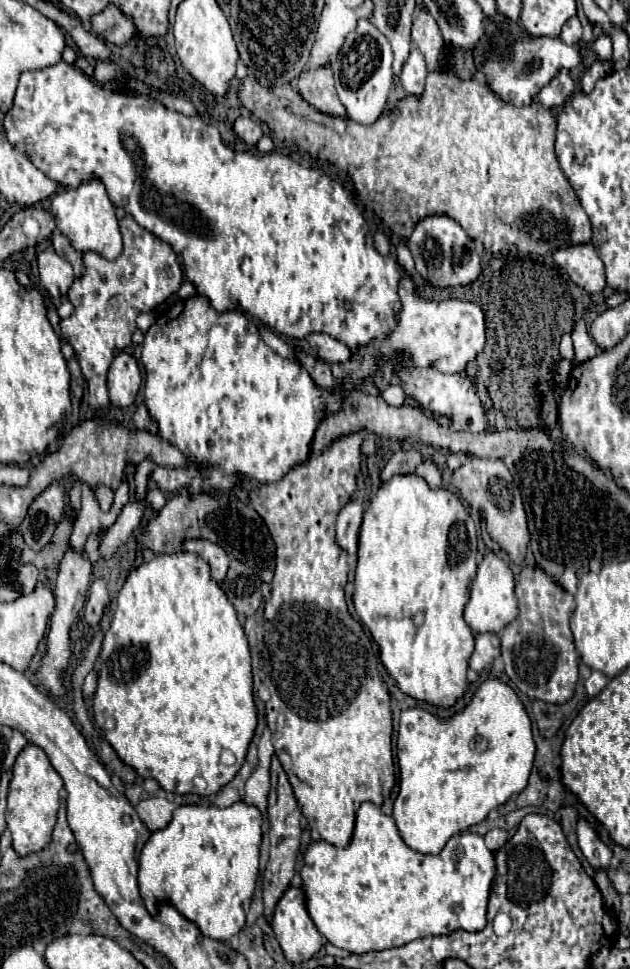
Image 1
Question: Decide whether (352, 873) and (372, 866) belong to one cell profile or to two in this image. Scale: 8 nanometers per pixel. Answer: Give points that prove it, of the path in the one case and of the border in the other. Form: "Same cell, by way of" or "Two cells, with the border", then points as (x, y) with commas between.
Same cell, by way of (364, 877)

